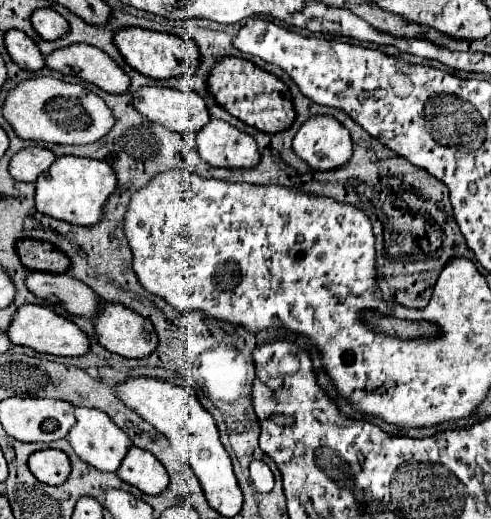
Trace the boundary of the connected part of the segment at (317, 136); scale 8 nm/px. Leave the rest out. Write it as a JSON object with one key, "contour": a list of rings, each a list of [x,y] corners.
{"contour":[[[329,115],[309,117],[293,137],[293,151],[319,171],[347,163],[351,149],[349,131]]]}

